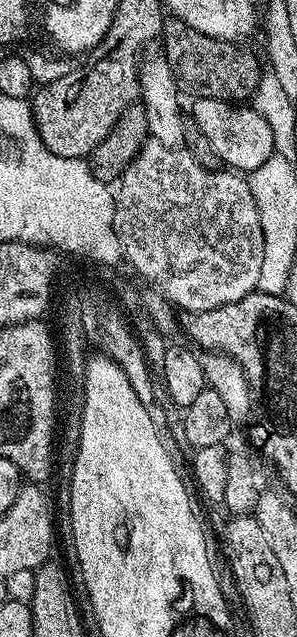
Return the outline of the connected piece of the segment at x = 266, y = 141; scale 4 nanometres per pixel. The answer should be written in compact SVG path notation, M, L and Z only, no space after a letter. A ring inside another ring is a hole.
M202 97L195 99L192 106L194 106L192 119L198 123L200 130L204 130L210 149L217 154L219 161L227 169L249 174L275 153L272 130L268 122L264 122L264 118L252 106Z

